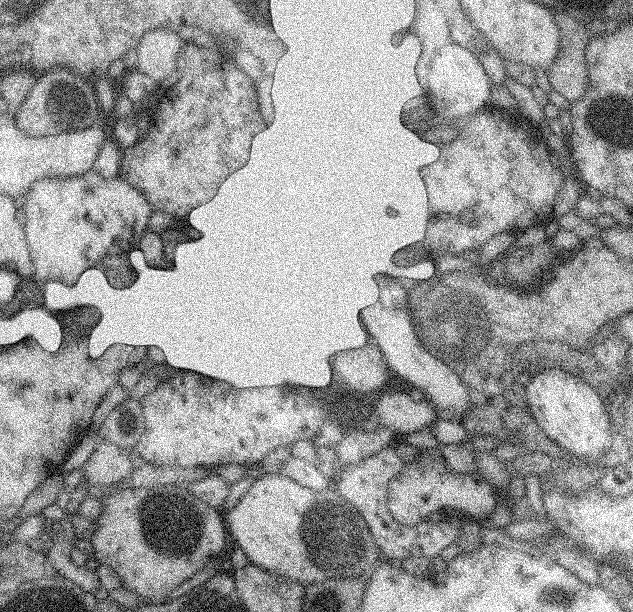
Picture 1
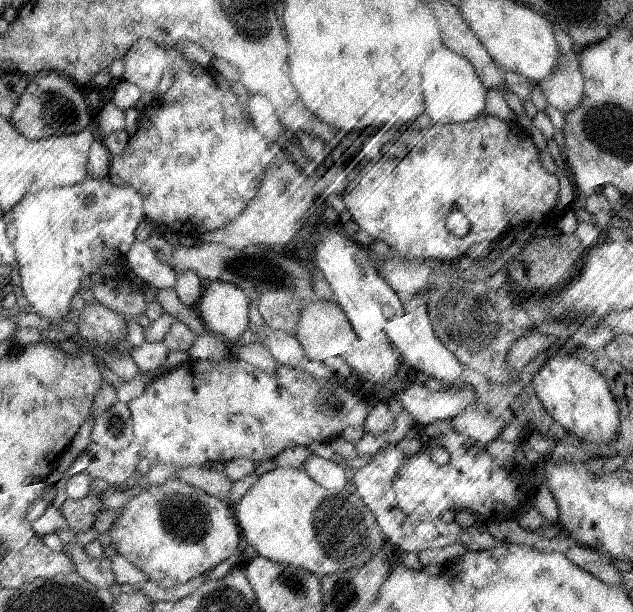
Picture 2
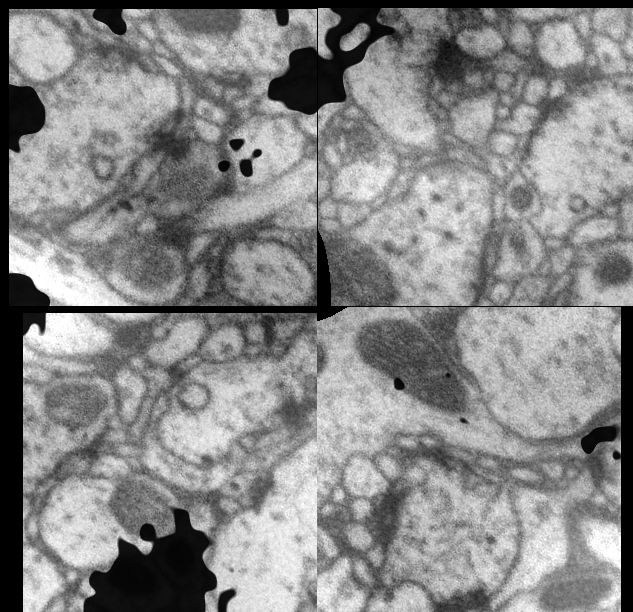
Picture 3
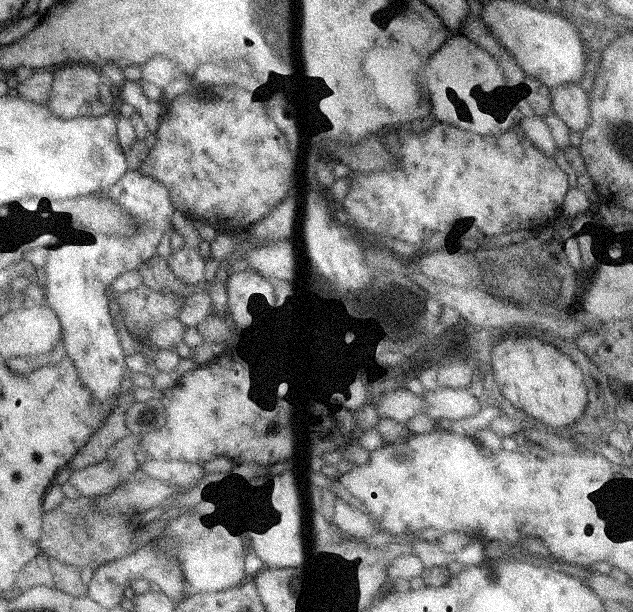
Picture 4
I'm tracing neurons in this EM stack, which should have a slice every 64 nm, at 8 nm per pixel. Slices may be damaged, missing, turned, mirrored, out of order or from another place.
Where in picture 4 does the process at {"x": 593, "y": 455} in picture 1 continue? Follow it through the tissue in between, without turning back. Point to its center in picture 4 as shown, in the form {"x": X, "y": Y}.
{"x": 533, "y": 376}

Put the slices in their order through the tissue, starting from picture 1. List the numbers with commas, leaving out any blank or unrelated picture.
1, 2, 3, 4

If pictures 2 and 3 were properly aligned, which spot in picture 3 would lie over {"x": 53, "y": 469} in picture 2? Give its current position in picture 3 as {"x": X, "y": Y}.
{"x": 487, "y": 266}

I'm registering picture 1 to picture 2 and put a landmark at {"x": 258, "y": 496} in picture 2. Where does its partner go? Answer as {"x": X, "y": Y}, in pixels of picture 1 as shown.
{"x": 247, "y": 502}

